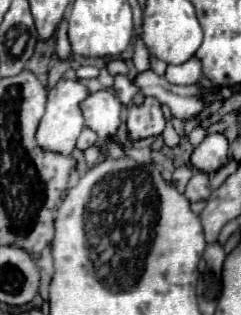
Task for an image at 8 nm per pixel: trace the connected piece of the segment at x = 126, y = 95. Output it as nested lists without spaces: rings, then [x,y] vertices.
[[[116,75],[114,77],[114,91],[116,91],[116,97],[122,101],[122,103],[128,103],[132,107],[140,107],[132,104],[132,95],[138,93],[139,89],[128,79],[125,75]]]

